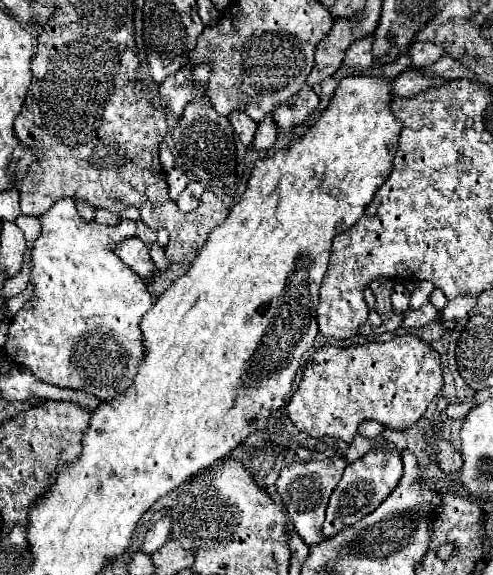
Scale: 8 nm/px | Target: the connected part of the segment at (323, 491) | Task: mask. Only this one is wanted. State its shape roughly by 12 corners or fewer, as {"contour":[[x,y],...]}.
{"contour":[[345,459],[293,463],[275,483],[305,545],[325,539]]}

